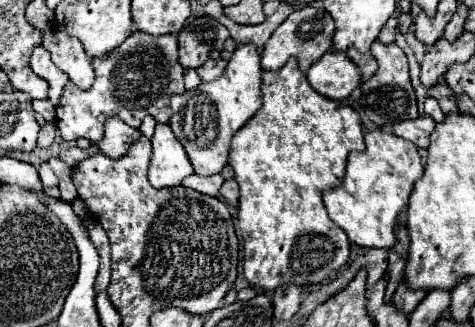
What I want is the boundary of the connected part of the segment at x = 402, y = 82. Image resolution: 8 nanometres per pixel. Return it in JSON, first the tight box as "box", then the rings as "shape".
{"box":[362,40,412,92],"shape":[[[376,40],[372,44],[372,54],[376,56],[378,70],[366,82],[362,82],[362,92],[372,92],[380,86],[398,86],[402,90],[412,90],[408,76],[406,54],[396,44],[382,44]]]}

